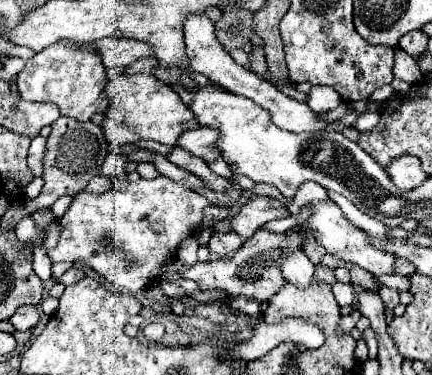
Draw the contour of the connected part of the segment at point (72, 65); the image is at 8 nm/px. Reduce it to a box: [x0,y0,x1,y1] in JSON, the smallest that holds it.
[17,41,111,121]

